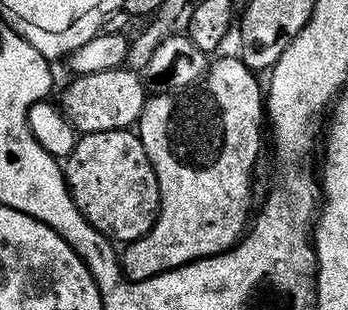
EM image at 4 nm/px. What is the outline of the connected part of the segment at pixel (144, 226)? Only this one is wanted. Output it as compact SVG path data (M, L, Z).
M131 131L91 132L83 135L74 147L74 153L64 164L64 184L70 189L70 197L74 200L82 217L90 223L107 241L125 246L141 240L152 227L151 217L146 217L146 176L148 180L148 161L146 151Z

